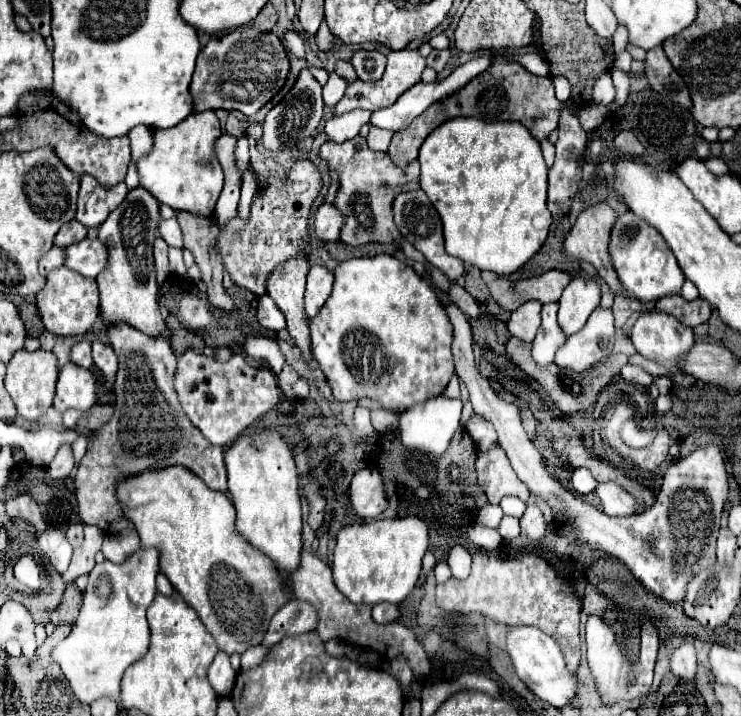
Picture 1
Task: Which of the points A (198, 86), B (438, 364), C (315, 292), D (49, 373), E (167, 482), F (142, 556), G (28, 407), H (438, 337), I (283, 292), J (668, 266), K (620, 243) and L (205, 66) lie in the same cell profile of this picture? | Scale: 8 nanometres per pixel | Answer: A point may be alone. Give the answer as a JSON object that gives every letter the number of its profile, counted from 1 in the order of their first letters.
{"A":1,"B":2,"C":3,"D":4,"E":5,"F":6,"G":4,"H":2,"I":7,"J":8,"K":8,"L":1}

